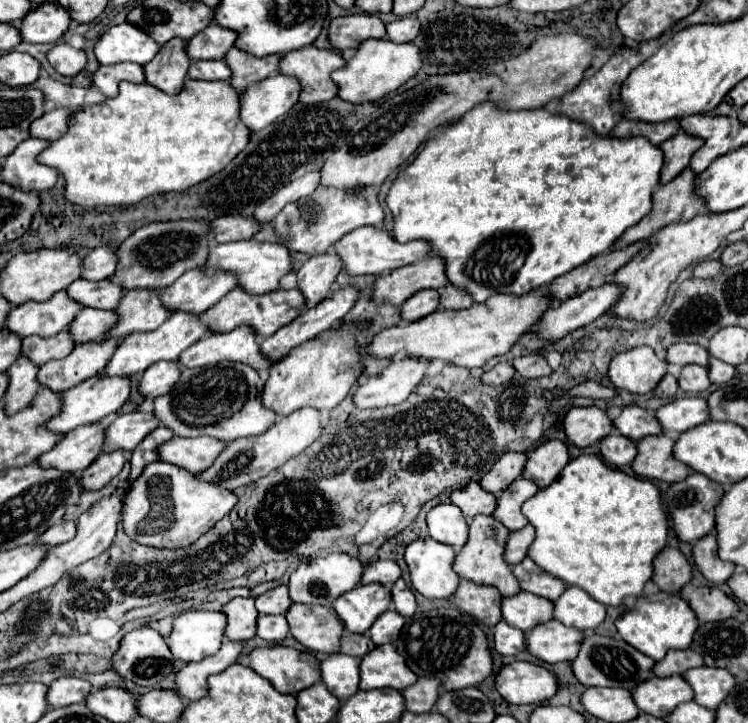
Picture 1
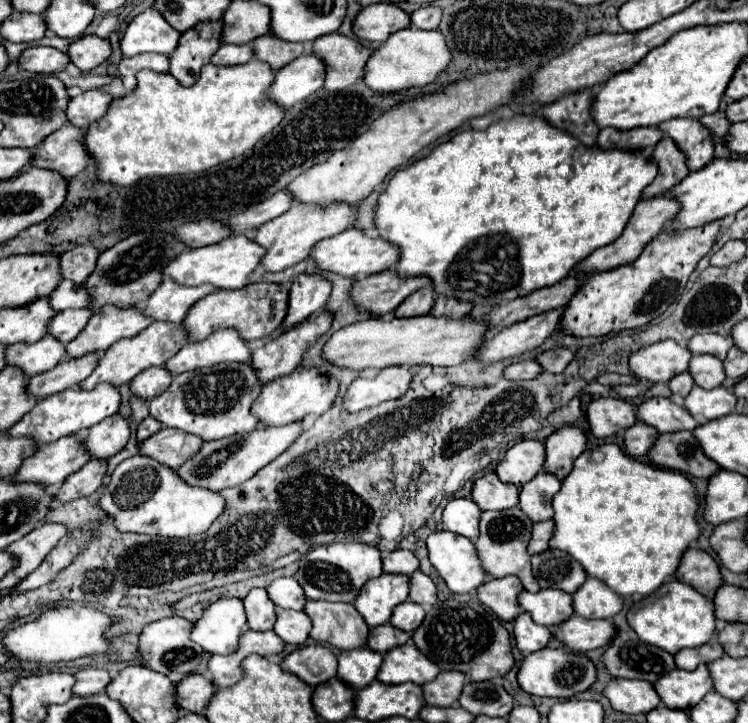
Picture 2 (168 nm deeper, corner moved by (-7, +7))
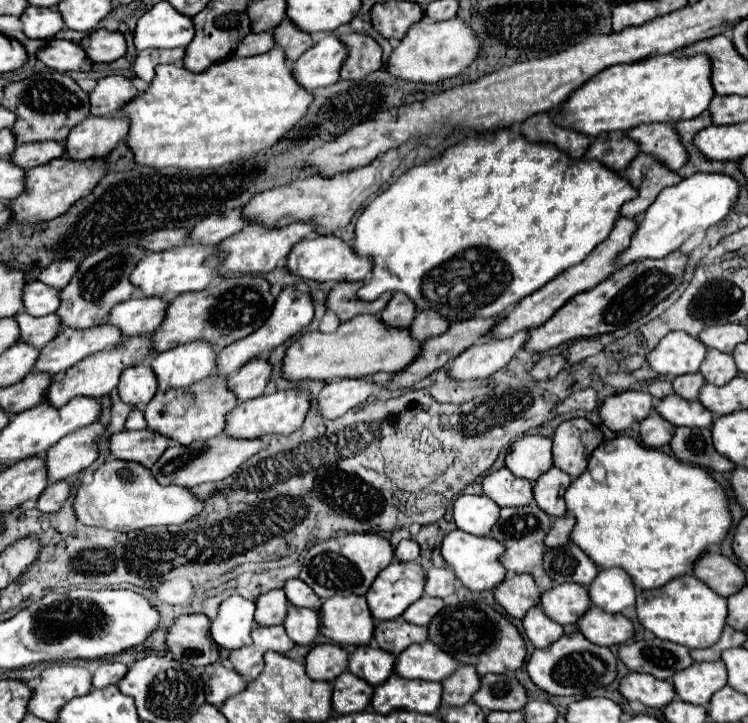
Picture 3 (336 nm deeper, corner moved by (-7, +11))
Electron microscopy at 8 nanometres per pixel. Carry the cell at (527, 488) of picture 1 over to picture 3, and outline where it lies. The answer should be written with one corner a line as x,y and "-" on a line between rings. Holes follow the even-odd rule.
550,468
534,482
536,504
550,516
560,518
568,512
564,502
564,492
572,484
572,478
560,468

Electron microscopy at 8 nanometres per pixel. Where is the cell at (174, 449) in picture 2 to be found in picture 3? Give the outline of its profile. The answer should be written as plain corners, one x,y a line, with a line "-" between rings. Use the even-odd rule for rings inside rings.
124,430
108,438
110,454
124,462
138,462
150,468
168,448
168,438
148,430

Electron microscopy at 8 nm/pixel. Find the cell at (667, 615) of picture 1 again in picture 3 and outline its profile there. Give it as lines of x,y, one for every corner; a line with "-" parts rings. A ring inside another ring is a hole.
694,574
680,576
656,592
640,592
636,600
638,622
660,640
670,640
688,648
710,648
722,634
726,622
726,598
702,584

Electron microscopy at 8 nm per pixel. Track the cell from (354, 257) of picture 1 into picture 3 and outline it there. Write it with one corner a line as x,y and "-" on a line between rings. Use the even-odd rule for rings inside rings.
312,236
300,240
286,258
286,270
294,276
300,276
308,282
362,282
368,278
372,264
366,258
360,258
336,236

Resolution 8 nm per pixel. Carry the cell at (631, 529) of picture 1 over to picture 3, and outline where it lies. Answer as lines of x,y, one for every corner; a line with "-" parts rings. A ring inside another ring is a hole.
630,436
602,442
594,450
586,472
572,482
564,498
568,512
576,516
572,542
578,544
598,568
620,566
626,570
640,590
662,588
674,578
692,574
708,546
722,542
732,526
726,490
708,470
684,464
662,450
646,448

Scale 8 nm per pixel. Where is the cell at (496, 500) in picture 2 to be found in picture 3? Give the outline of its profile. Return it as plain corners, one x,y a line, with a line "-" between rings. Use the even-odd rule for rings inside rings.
508,468
490,472
482,482
482,490
498,506
528,506
534,502
532,482
514,476

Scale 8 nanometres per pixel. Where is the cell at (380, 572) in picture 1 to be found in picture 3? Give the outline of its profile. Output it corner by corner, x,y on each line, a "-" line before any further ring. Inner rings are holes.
400,540
400,544
394,550
396,560
400,562
410,562
410,560
418,560
420,556
420,546
414,540

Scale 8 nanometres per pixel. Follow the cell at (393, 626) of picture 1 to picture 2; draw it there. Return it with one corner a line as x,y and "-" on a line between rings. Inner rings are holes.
404,602
398,604
390,616
390,624
404,630
404,632
414,632
424,618
424,608
414,602

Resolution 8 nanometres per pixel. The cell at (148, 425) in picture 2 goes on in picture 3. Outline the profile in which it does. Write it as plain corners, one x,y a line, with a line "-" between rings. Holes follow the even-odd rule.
132,410
130,414
128,414
128,418
126,418
126,424
124,424
124,428
126,430
142,430
146,426
146,420
144,420
144,414
142,414
142,410

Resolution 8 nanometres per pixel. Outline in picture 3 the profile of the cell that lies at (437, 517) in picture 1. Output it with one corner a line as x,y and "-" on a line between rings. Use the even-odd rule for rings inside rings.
460,496
454,502
454,520
456,526
474,536
488,536
496,520
500,518
500,506
488,496

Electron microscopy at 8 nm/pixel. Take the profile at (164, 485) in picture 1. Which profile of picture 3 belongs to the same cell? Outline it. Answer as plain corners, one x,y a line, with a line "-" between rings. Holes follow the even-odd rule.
108,458
92,474
90,482
82,482
74,498
74,512
82,524
120,532
142,530
162,524
184,524
192,516
198,516
202,508
204,504
188,488
160,486
148,468
116,458

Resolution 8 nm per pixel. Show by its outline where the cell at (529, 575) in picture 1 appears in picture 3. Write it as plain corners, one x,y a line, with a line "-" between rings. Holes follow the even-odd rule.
576,544
550,548
544,554
544,568
554,584
576,582
588,586
598,574
598,566

